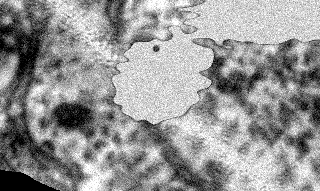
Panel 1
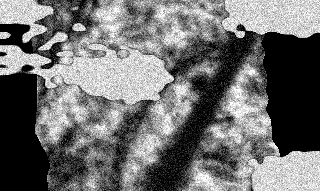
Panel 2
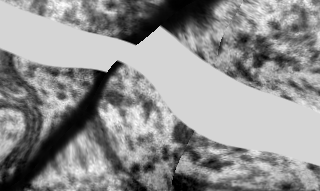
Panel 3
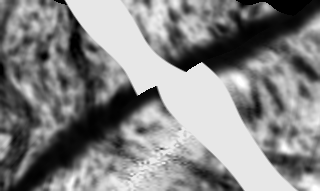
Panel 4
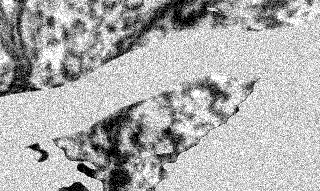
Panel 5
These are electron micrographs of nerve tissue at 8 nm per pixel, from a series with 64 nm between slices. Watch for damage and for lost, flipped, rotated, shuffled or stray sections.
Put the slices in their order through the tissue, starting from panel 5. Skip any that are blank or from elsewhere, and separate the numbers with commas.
5, 4, 3, 2, 1

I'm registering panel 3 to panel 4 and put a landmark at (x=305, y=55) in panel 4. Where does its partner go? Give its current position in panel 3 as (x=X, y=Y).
(x=292, y=73)

